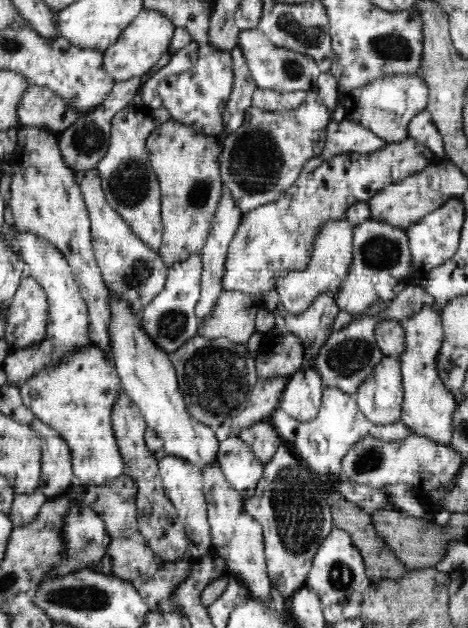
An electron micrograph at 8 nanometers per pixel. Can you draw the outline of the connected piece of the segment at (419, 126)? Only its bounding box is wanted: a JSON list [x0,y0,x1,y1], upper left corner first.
[408,109,446,160]

